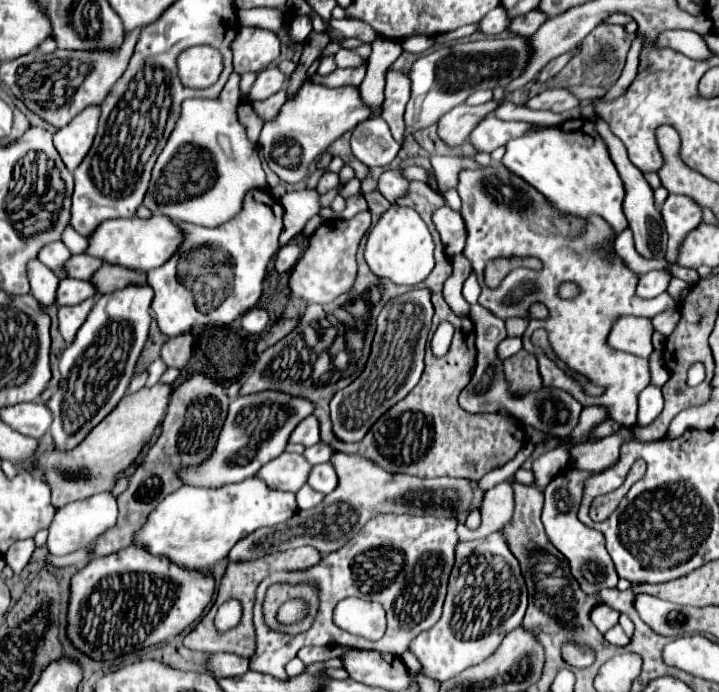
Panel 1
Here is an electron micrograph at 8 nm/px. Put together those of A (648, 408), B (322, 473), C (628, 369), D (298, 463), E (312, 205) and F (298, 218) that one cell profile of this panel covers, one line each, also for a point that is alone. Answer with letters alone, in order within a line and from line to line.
A
B
C
D
E F

